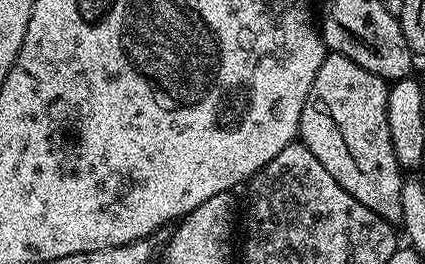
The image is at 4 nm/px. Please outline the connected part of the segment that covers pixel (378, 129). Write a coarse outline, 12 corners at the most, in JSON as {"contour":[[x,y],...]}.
{"contour":[[327,54],[300,142],[360,205],[401,224],[385,79]]}

